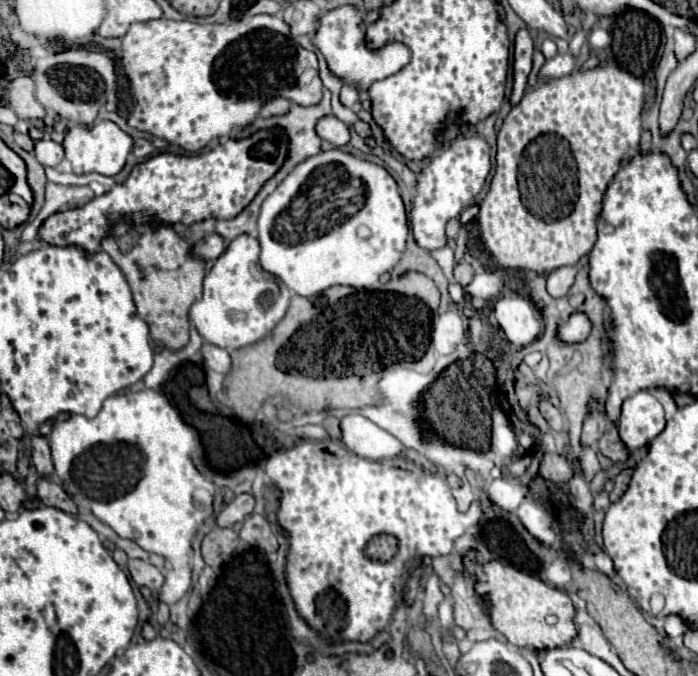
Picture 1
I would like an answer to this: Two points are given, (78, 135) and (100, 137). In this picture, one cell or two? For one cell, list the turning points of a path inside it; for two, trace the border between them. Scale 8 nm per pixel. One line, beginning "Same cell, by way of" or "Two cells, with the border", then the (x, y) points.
Same cell, by way of (97, 142)

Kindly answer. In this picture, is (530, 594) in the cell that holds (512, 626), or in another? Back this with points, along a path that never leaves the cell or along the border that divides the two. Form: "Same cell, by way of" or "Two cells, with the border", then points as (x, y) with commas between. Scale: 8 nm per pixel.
Same cell, by way of (524, 613)

